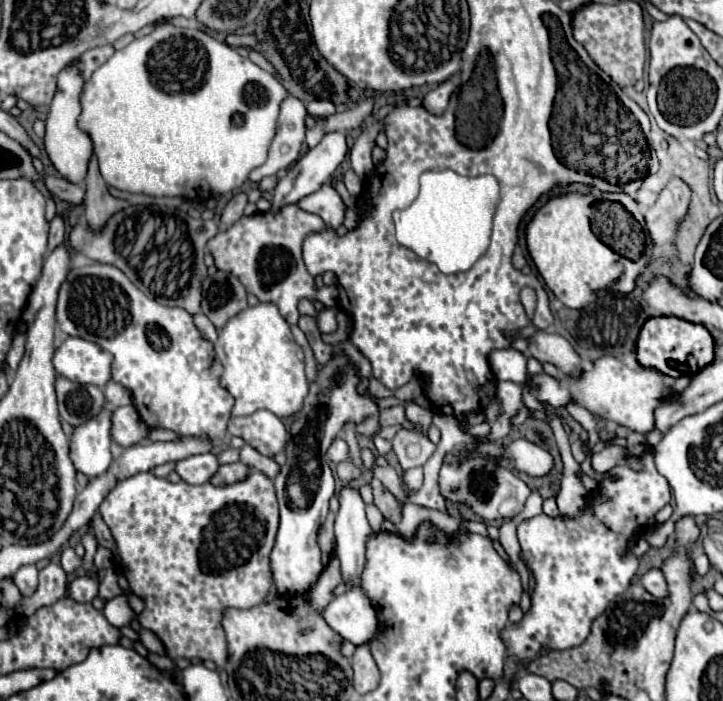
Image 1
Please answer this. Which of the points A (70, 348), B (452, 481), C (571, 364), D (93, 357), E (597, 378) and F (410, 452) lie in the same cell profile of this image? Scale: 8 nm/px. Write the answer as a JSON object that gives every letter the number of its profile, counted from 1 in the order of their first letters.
{"A":1,"B":2,"C":3,"D":1,"E":4,"F":5}

